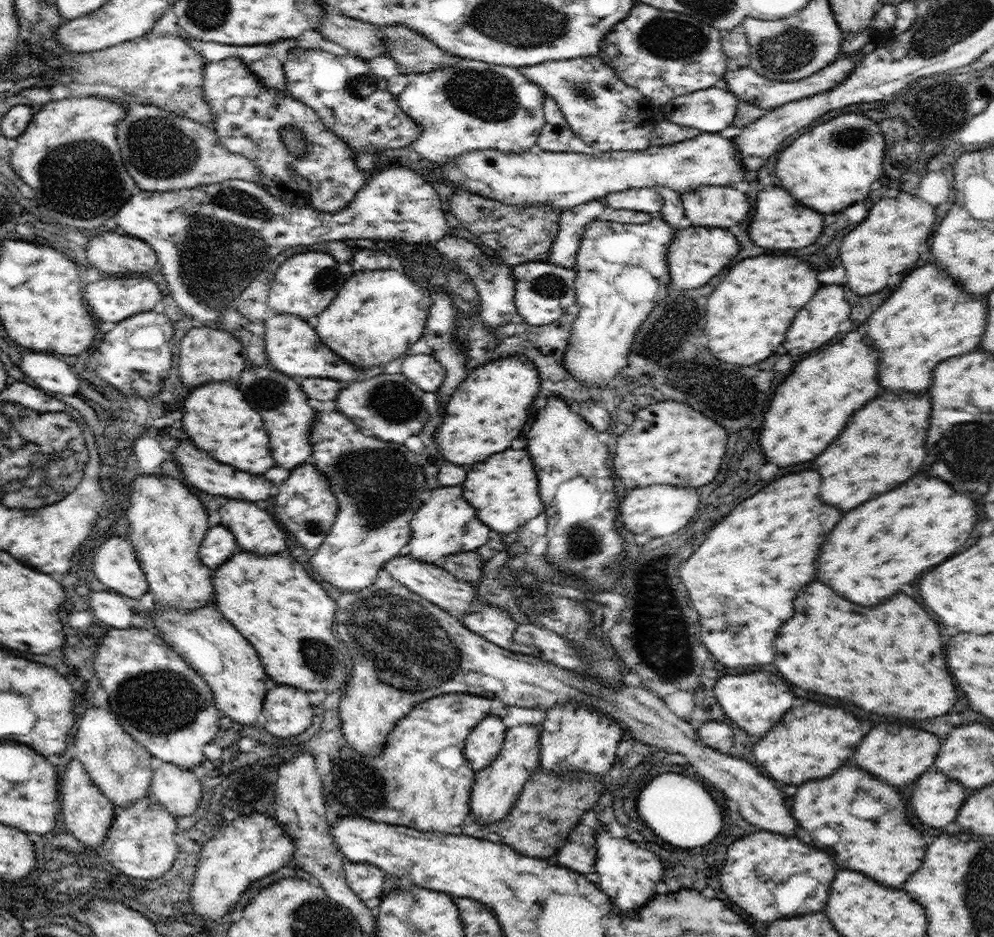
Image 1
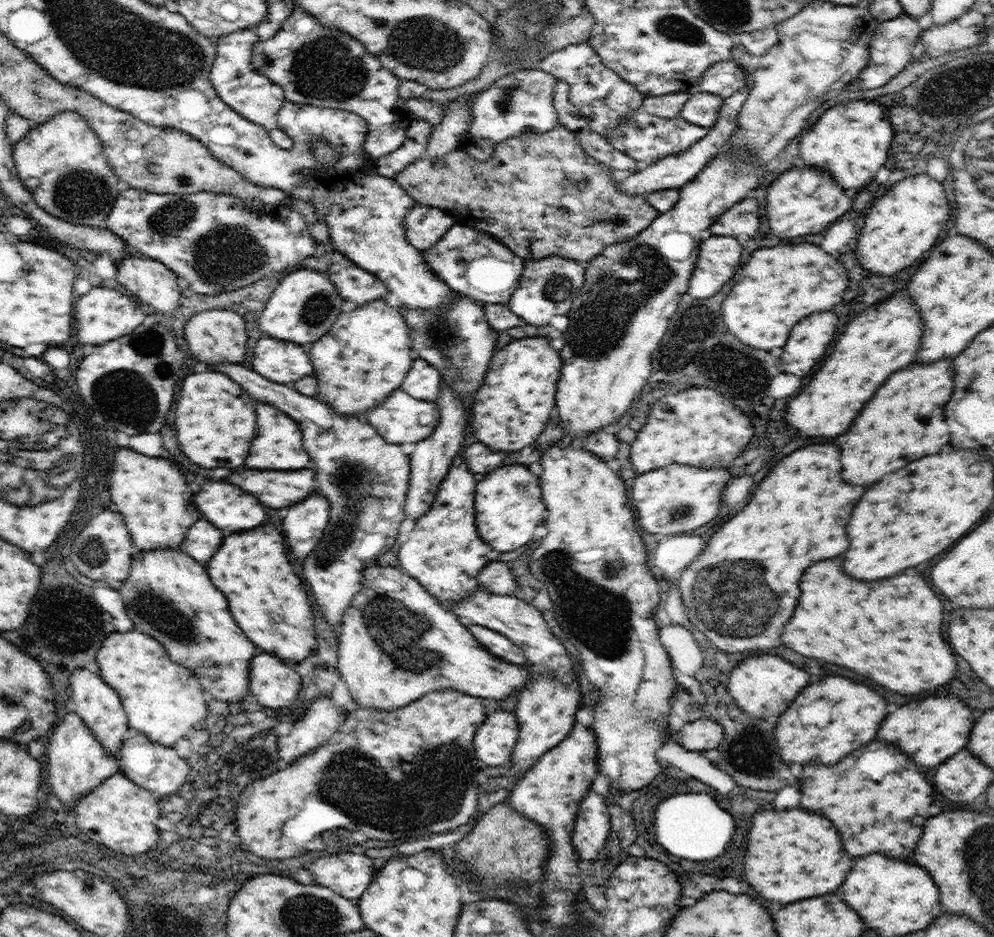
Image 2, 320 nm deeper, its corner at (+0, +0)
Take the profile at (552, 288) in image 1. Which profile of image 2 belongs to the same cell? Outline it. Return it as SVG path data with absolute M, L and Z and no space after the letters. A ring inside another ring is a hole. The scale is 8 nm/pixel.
M549 256L540 260L523 260L523 273L509 300L511 311L532 326L549 325L556 314L566 314L585 281L585 263L563 256Z

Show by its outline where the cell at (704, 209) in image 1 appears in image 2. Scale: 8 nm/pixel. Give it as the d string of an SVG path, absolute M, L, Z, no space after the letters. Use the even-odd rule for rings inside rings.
M741 200L721 214L709 228L712 235L718 236L754 236L760 228L760 210L756 200Z

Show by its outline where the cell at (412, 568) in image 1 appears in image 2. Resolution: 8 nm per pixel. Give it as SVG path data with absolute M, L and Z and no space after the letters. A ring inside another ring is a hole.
M478 587L473 594L460 602L451 602L452 610L456 616L462 616L470 619L474 624L480 624L486 628L491 628L496 632L512 640L516 646L519 646L525 652L525 667L531 672L531 677L518 692L520 697L514 710L519 724L519 737L515 749L512 751L511 762L513 765L522 767L517 773L519 778L525 775L527 770L546 752L554 748L559 742L562 742L576 722L576 712L581 708L581 692L579 691L579 682L577 670L572 658L568 656L568 650L564 646L563 639L557 637L549 624L544 620L542 613L524 598L514 595L499 595L486 591Z

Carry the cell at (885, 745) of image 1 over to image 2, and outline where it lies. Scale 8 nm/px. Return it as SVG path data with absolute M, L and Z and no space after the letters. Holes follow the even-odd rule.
M948 694L948 698L944 696L944 698L924 698L908 702L896 712L888 714L878 732L878 738L896 744L920 766L938 766L968 744L970 730L972 730L970 708L958 696Z

